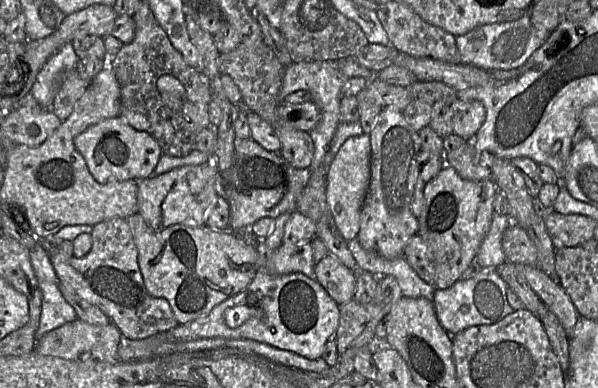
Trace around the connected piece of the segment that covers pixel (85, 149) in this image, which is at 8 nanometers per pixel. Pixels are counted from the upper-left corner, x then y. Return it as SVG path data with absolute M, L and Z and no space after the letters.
M121 117L106 119L89 127L74 138L74 145L91 175L100 184L148 178L153 175L163 154L160 145L149 133L134 129Z

